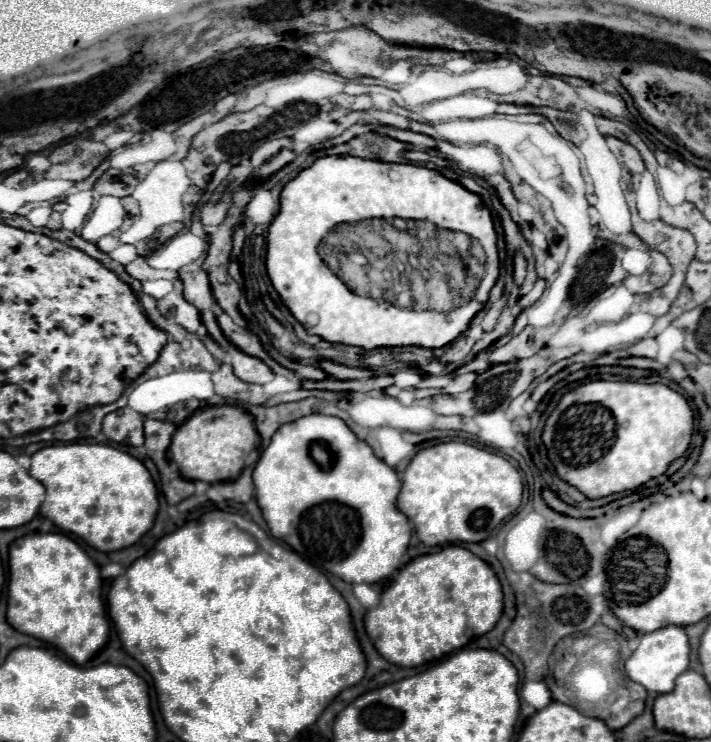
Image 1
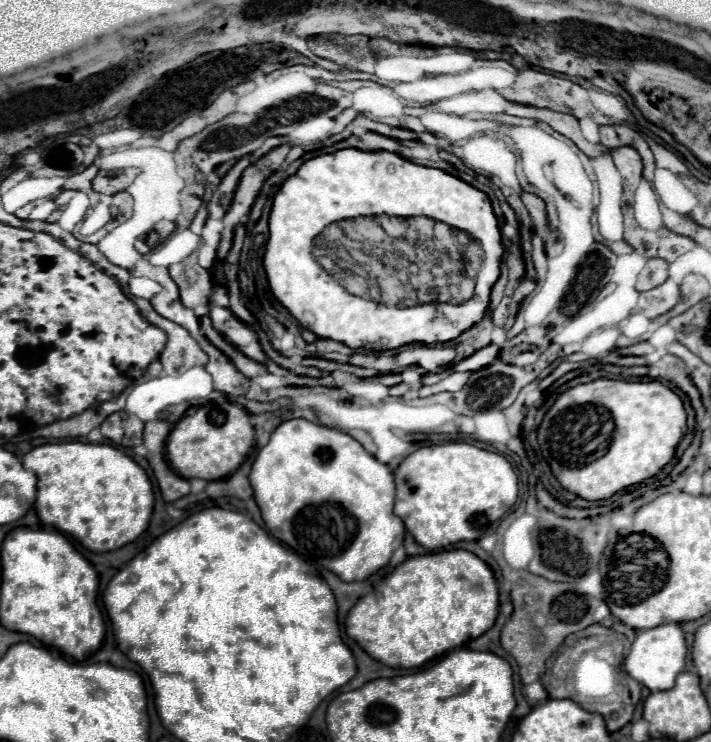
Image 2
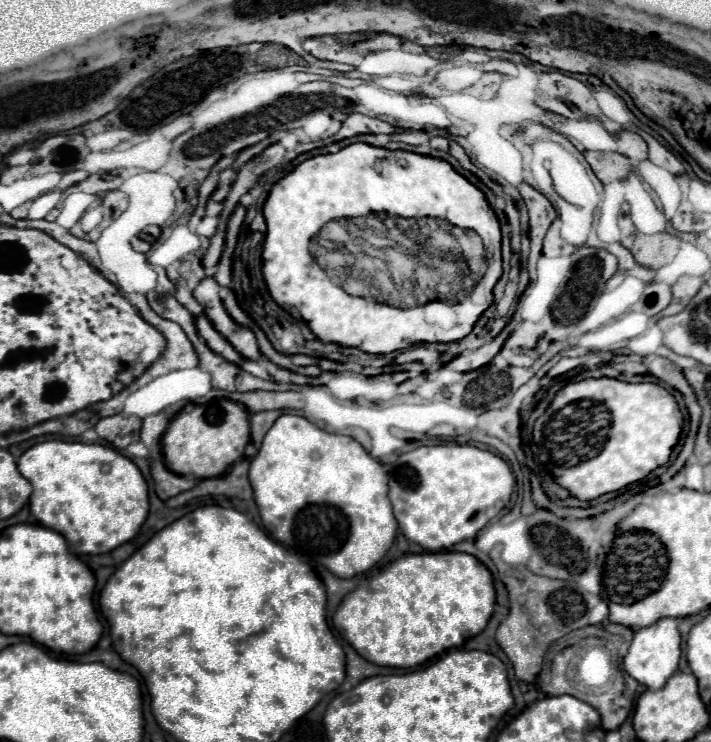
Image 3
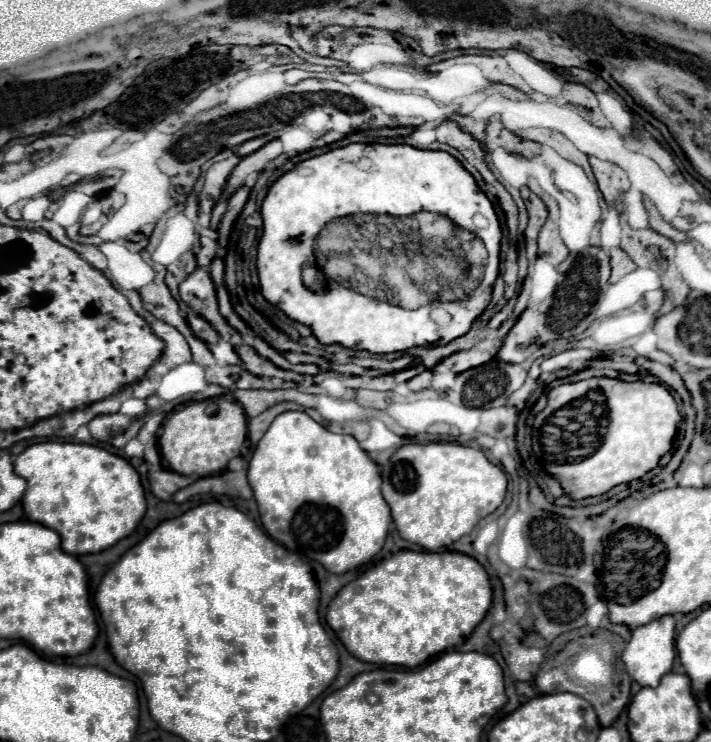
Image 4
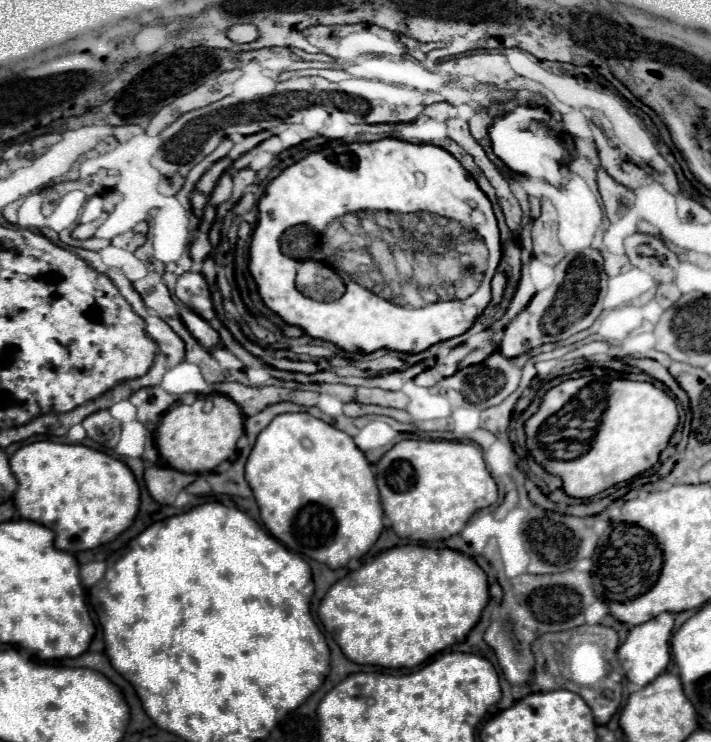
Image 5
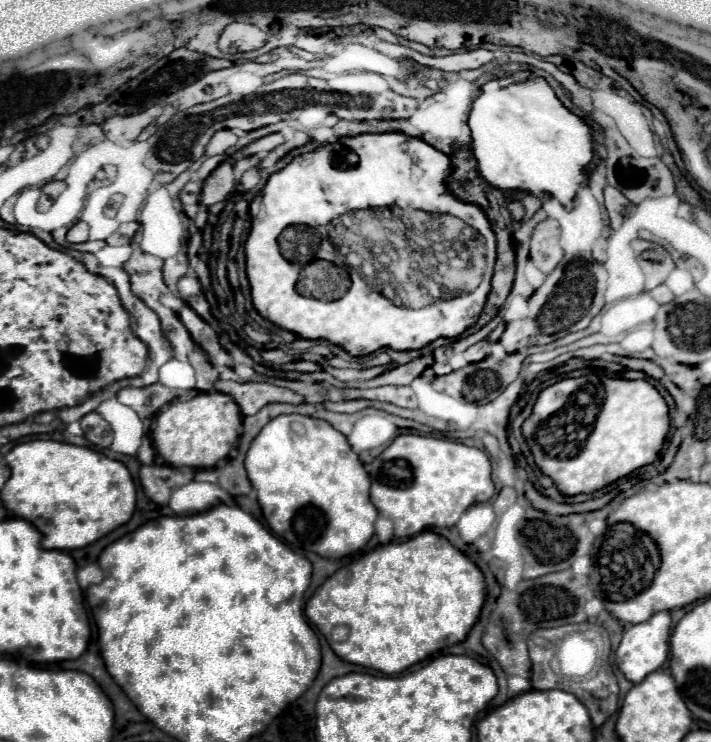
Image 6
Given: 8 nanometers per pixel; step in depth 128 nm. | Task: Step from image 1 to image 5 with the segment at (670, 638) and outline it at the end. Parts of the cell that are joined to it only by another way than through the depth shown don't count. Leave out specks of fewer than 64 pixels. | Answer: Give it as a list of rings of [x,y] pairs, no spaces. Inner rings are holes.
[[[662,612],[660,616],[630,628],[626,642],[618,648],[618,658],[620,658],[620,664],[622,664],[622,670],[624,670],[626,678],[632,684],[644,686],[666,670],[666,666],[670,662],[672,630],[674,630],[674,616],[670,612]]]

